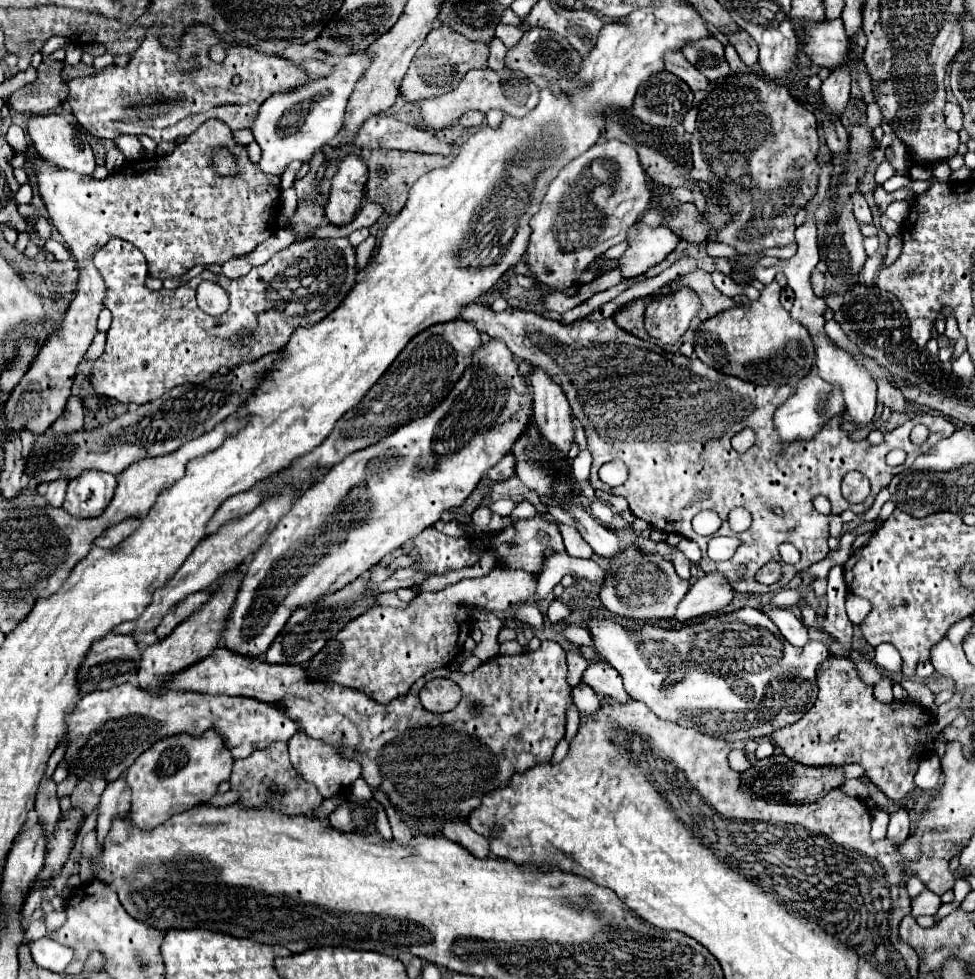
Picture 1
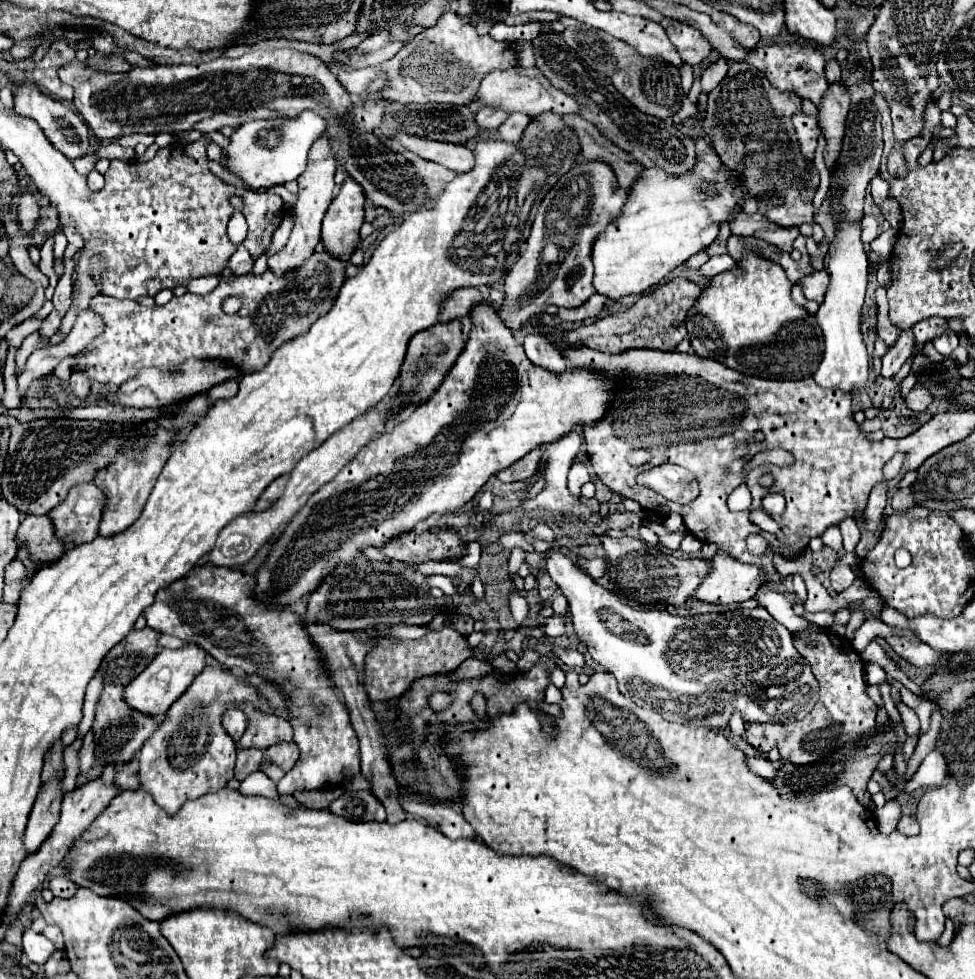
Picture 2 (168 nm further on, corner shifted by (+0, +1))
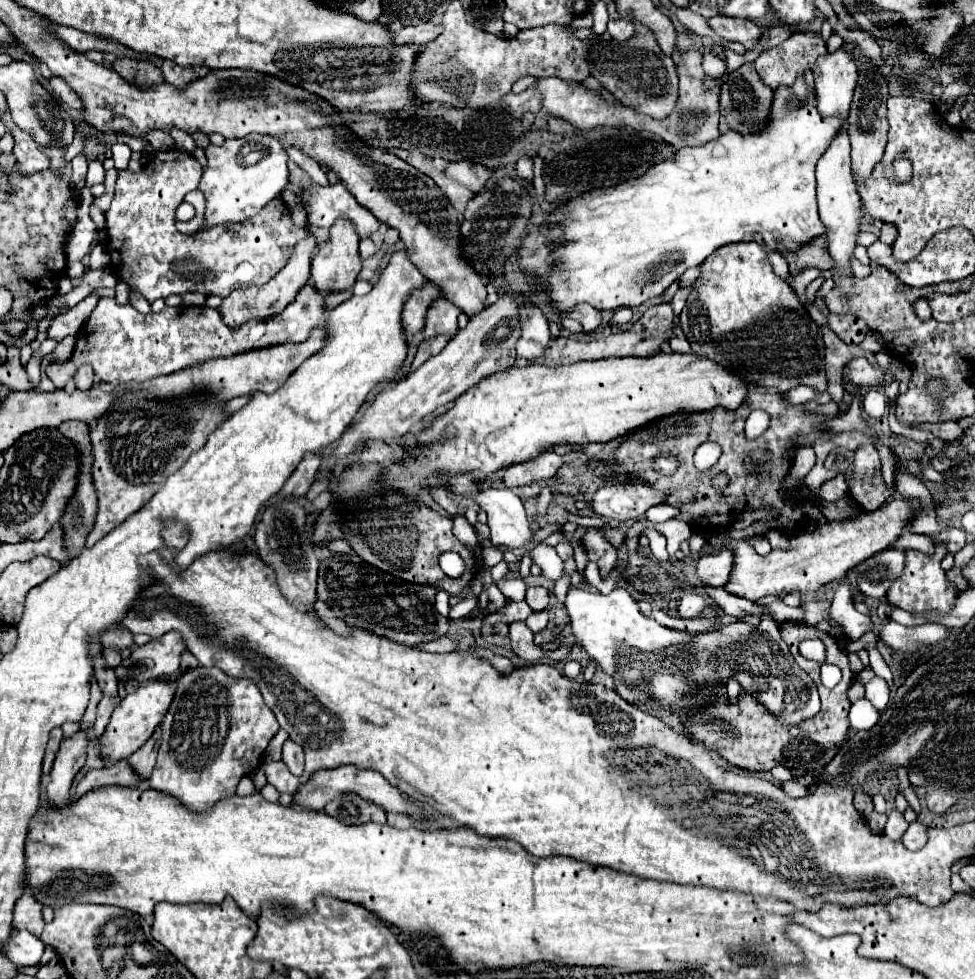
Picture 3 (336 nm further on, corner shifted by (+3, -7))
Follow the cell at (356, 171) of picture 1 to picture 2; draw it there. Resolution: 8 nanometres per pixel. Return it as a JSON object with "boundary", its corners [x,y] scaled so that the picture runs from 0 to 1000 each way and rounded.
{"boundary":[[[356,180],[354,186],[348,192],[348,198],[342,202],[333,223],[331,223],[331,233],[329,233],[329,245],[333,249],[333,255],[339,257],[342,261],[348,264],[358,264],[360,257],[366,253],[368,249],[368,233],[372,229],[372,208],[374,208],[374,196],[372,192],[360,182]]]}

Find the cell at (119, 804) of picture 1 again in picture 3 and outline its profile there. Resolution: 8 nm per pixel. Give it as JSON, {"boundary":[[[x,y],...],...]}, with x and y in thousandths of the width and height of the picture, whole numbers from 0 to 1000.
{"boundary":[[[164,744],[154,752],[154,756],[144,766],[139,766],[131,774],[131,778],[135,780],[135,784],[139,787],[139,791],[146,793],[146,797],[154,795],[154,789],[158,787],[158,776],[160,776],[160,770],[162,770],[162,752],[166,752]]]}

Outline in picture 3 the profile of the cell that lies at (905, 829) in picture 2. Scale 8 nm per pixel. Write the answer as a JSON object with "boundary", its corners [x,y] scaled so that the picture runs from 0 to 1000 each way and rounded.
{"boundary":[[[935,840],[933,844],[931,844],[931,848],[929,848],[929,852],[925,854],[925,860],[927,860],[927,864],[931,866],[931,868],[942,868],[942,866],[946,866],[948,862],[950,862],[950,858],[952,858],[952,854],[950,854],[950,844],[946,842],[946,840]]]}

